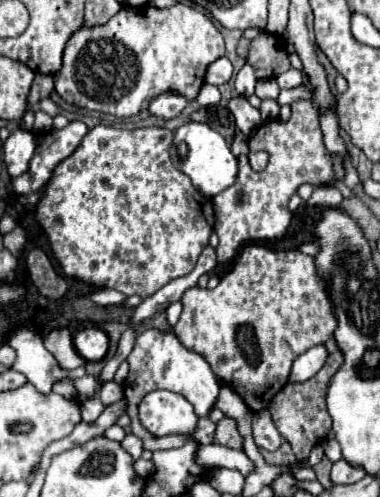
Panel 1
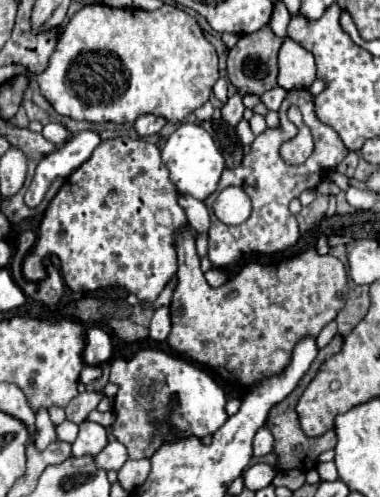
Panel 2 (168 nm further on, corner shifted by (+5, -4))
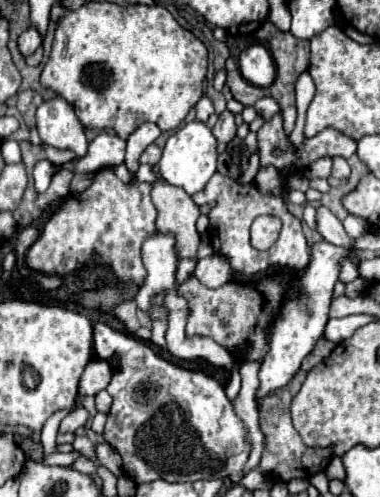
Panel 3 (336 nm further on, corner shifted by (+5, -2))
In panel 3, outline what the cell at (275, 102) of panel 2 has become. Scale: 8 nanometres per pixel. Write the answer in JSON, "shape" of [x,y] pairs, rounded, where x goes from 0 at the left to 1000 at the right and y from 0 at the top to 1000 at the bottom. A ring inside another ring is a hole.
{"shape":[[[689,195],[689,199],[679,199],[679,203],[668,207],[668,219],[674,219],[695,239],[711,239],[737,215],[732,215],[732,207],[726,207],[721,199],[711,199],[711,195]]]}

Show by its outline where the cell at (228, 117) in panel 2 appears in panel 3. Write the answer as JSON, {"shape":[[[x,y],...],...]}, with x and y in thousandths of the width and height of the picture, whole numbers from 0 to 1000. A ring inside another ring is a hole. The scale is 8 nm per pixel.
{"shape":[[[595,219],[595,223],[584,223],[584,227],[579,227],[574,247],[568,247],[568,252],[563,252],[563,260],[558,260],[558,268],[563,268],[568,284],[574,284],[574,308],[584,308],[584,304],[589,304],[589,296],[595,296],[595,288],[621,272],[616,227],[605,227],[600,219]]]}

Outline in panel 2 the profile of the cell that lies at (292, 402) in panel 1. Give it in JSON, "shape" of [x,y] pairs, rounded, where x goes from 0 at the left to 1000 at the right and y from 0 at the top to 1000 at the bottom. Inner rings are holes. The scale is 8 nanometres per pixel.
{"shape":[[[884,674],[853,702],[842,702],[837,718],[832,718],[826,730],[816,734],[816,742],[805,746],[805,755],[795,759],[795,767],[784,771],[784,779],[779,779],[747,807],[737,807],[732,815],[721,815],[721,823],[716,823],[711,835],[705,835],[700,859],[705,859],[711,871],[721,875],[721,911],[726,911],[726,920],[732,920],[732,944],[737,944],[737,948],[768,948],[768,944],[811,948],[811,944],[826,944],[837,915],[853,911],[853,907],[863,907],[863,903],[879,903],[879,899],[884,899],[884,871],[879,871],[879,867],[863,867],[863,871],[853,871],[847,879],[832,879],[832,883],[816,883],[816,879],[805,879],[805,875],[795,871],[789,851],[784,851],[784,835],[779,835],[779,811],[784,811],[789,795],[800,791],[800,783],[811,779],[811,771],[826,763],[826,755],[832,755],[832,746],[842,742],[842,734],[847,734],[858,722],[868,722],[879,710],[889,710],[895,698],[900,698],[900,678]]]}

